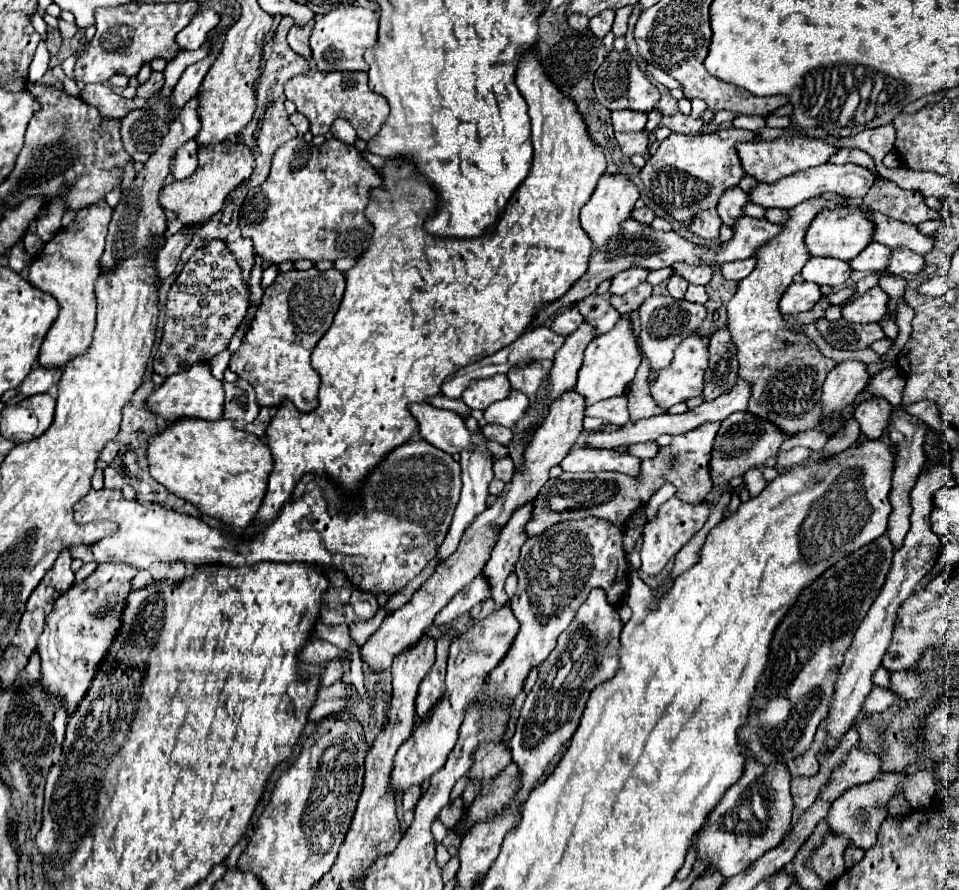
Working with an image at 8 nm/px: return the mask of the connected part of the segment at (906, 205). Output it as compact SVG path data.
M879 178L875 186L865 194L863 204L871 210L879 210L893 220L907 224L921 224L925 220L939 218L937 210L931 210L923 202L925 198L913 190L901 190L895 182Z

